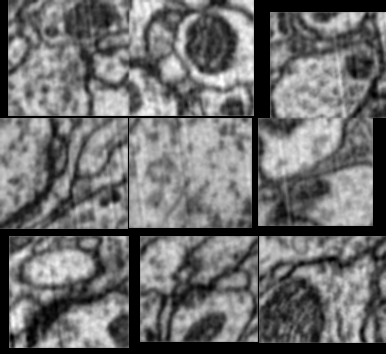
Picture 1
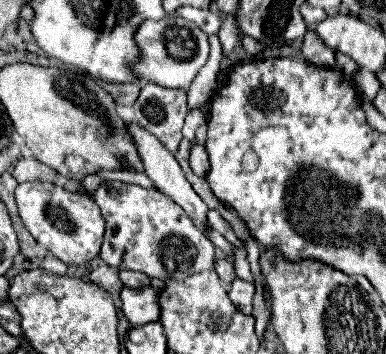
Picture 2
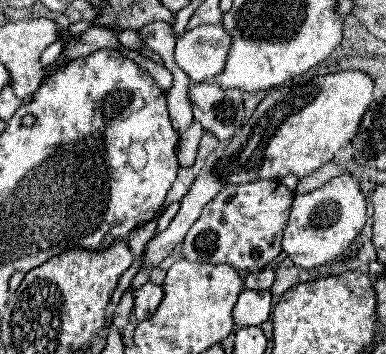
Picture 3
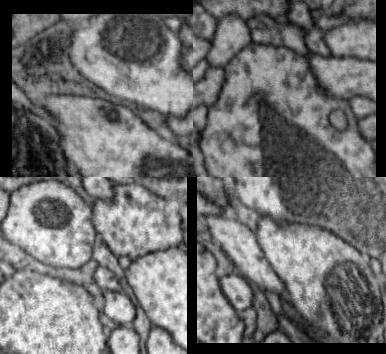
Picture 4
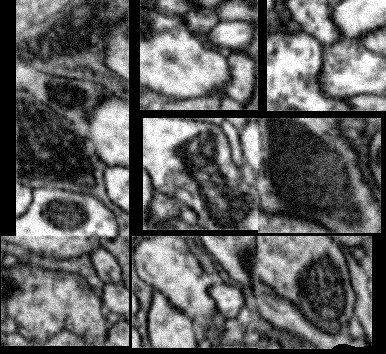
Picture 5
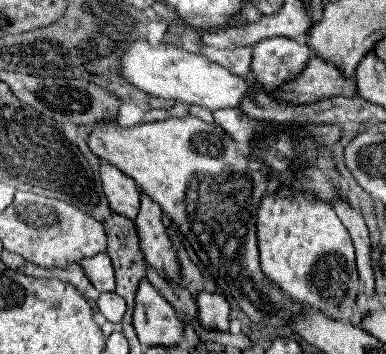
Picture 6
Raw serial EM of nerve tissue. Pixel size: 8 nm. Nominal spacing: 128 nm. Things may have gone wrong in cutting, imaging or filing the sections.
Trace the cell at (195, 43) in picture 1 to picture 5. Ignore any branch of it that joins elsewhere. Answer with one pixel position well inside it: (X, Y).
(236, 34)

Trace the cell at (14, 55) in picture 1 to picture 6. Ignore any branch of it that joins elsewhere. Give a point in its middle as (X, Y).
(213, 309)

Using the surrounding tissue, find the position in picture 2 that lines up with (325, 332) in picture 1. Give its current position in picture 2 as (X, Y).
(318, 343)

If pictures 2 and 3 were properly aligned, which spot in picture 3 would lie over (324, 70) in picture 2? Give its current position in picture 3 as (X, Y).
(61, 70)

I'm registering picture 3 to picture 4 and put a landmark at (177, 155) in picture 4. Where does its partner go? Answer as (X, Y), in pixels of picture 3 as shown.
(220, 142)

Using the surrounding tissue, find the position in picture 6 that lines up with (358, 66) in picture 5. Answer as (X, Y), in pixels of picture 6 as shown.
(349, 74)

